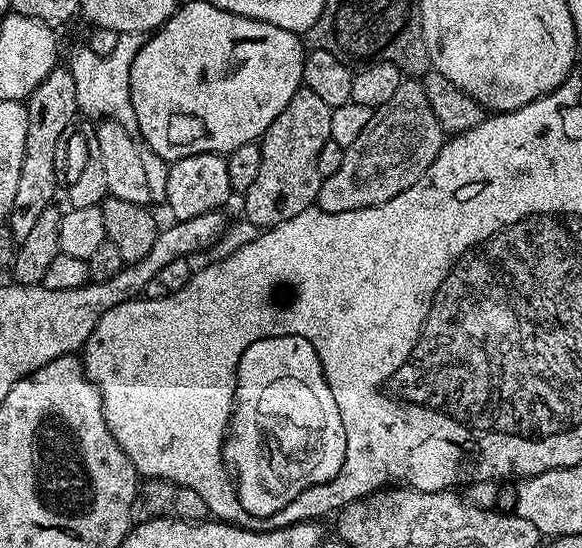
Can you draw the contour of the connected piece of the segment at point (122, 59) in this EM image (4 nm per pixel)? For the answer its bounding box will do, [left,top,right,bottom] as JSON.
[68,33,143,127]

